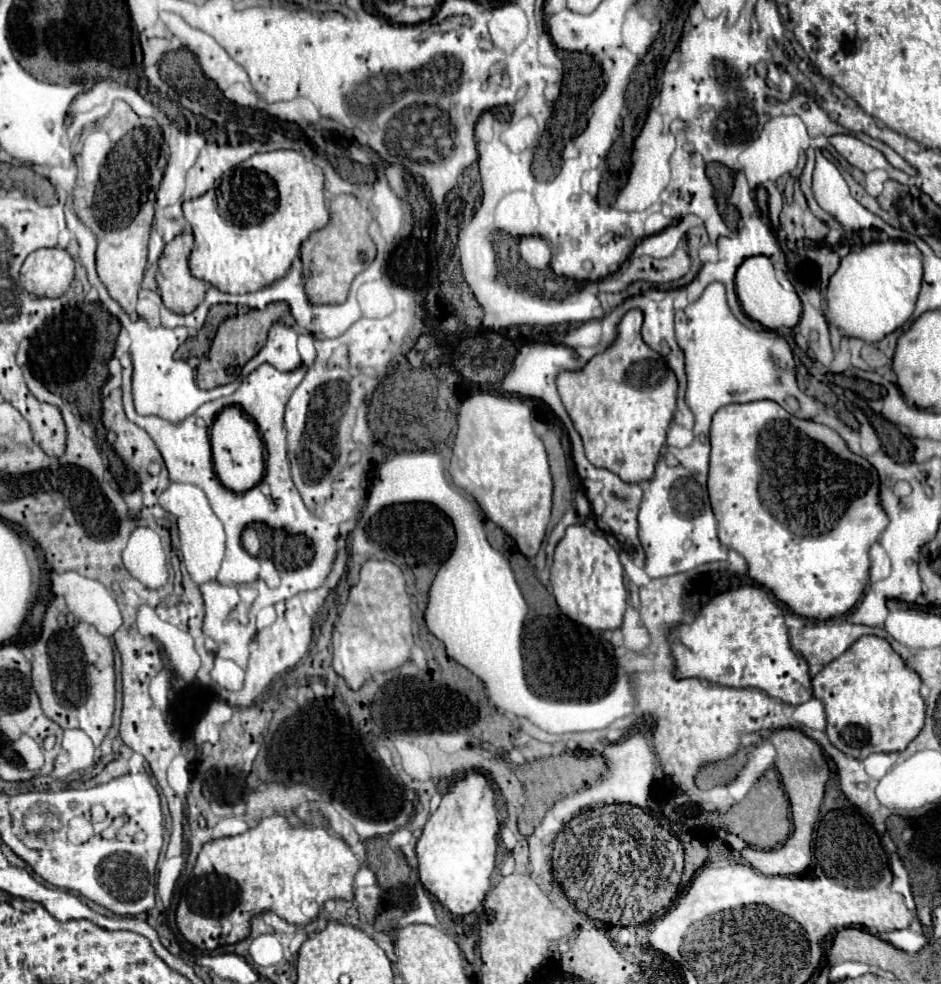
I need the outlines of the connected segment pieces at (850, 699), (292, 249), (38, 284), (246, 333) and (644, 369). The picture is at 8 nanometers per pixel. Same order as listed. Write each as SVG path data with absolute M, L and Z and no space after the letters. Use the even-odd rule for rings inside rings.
M861 636L847 652L825 666L813 680L813 696L823 702L827 714L827 736L835 748L853 758L867 758L871 752L901 752L919 734L925 720L925 702L919 694L921 678L909 670L887 640L877 636Z
M297 150L255 154L249 160L241 162L237 168L229 170L213 192L215 194L211 194L209 190L195 200L183 202L185 220L191 224L195 236L195 250L191 252L189 268L195 278L205 280L221 292L229 294L255 292L281 280L289 272L293 260L299 256L301 242L331 220L329 208L325 204L323 170Z
M41 248L21 266L21 284L41 298L59 298L73 280L73 258L61 248Z
M271 304L267 308L263 308L263 310L265 310L265 316L259 310L251 310L247 314L227 318L219 326L219 330L217 330L217 334L213 338L209 354L203 358L203 362L197 368L197 384L199 384L199 388L211 390L215 386L233 382L241 374L241 368L263 348L263 340L267 338L267 332L269 332L267 328L283 318L283 314L287 312L287 304L275 304L273 312L271 312ZM267 310L271 312L271 316L267 316Z
M629 310L617 324L617 336L607 346L607 350L595 354L583 368L563 370L557 376L557 390L561 402L583 440L587 460L597 468L607 468L615 472L627 484L639 484L643 480L653 478L655 462L659 460L667 428L671 426L677 408L675 374L669 370L665 358L643 342L641 324L643 324L643 312Z

